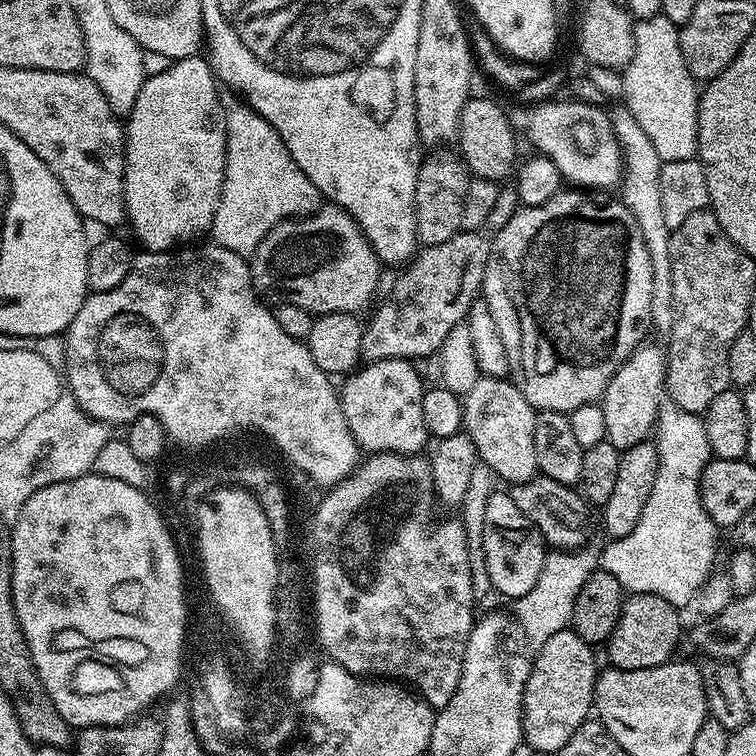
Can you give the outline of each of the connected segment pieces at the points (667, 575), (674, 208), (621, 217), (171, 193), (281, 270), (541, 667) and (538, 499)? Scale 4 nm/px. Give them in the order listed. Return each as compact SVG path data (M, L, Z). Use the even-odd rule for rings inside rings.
M671 402L660 409L654 443L658 450L658 478L654 478L642 518L638 518L638 526L630 534L609 539L609 544L599 549L598 564L618 578L625 593L654 594L684 610L695 601L696 592L713 571L716 543L722 535L710 514L706 514L700 497L700 479L713 454L710 442L706 442L703 419Z
M663 14L634 24L634 58L622 70L623 107L630 110L642 131L650 138L664 163L661 166L661 198L666 226L677 228L698 210L709 207L704 165L693 158L698 152L698 106L701 89L686 70L682 58L680 28ZM670 160L680 160L670 164Z
M561 190L557 196L550 198L550 202L542 202L542 206L521 207L512 215L510 222L502 226L498 238L494 238L490 262L486 266L484 275L482 299L490 306L490 314L494 314L494 322L502 334L502 343L506 346L506 355L510 358L510 379L516 389L524 395L526 402L530 402L532 408L541 412L567 414L578 410L578 406L597 403L603 397L610 378L614 378L622 362L626 362L626 358L635 348L640 347L645 339L644 323L647 322L648 315L654 311L651 300L650 253L634 214L619 199L615 198L606 201L605 204L599 204L588 196L591 195L580 190Z
M200 54L173 60L168 70L145 79L133 110L126 117L124 138L126 224L132 227L135 243L140 243L141 249L170 252L199 241L199 236L211 229L222 194L226 166L226 118L221 95L212 65Z
M331 202L325 203L306 216L284 220L278 226L271 228L266 238L262 238L262 242L252 253L250 267L252 282L265 297L286 298L287 303L302 306L302 310L313 314L363 313L363 308L371 302L372 295L380 284L380 271L382 271L380 259L374 254L372 244L365 238L364 231L356 225L356 219L344 208Z
M565 630L554 634L547 642L539 645L540 657L532 660L530 678L524 683L524 713L522 714L522 726L524 727L523 743L529 744L533 753L548 752L554 754L570 742L574 730L582 726L589 719L594 708L594 697L596 694L596 656L593 645L585 640L580 640L578 634L571 630Z
M537 474L530 482L511 485L514 506L526 514L529 525L536 528L544 536L545 545L552 550L575 550L585 547L588 540L589 505L575 487L554 482L554 478L546 478Z

